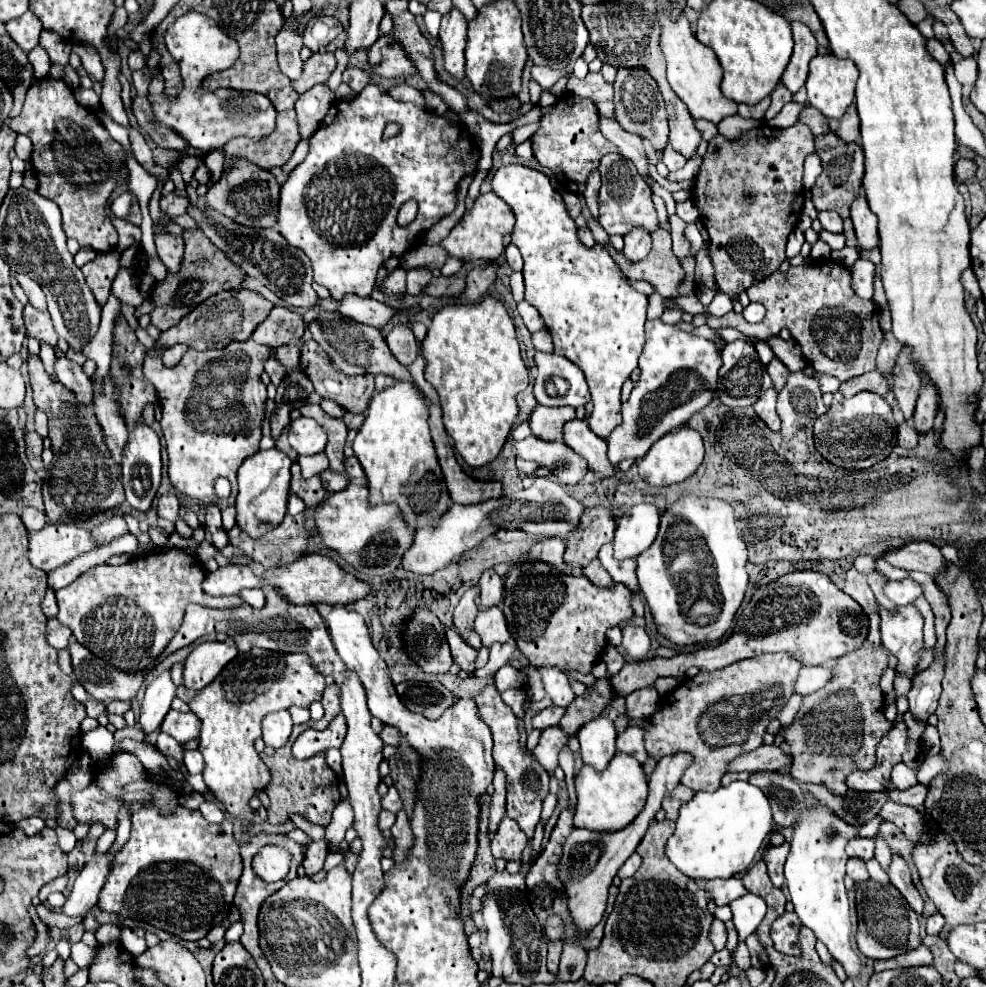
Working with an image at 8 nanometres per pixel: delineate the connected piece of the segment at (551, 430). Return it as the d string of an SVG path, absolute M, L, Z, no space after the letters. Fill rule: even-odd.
M538 406L532 416L530 416L530 428L532 434L542 438L542 440L562 440L562 426L564 422L576 418L576 410L568 406L558 406L558 408L548 408L548 406Z

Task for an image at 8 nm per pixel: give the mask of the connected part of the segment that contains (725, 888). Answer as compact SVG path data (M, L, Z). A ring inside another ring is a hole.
M732 876L728 880L708 880L704 884L704 890L710 894L710 898L716 902L716 906L726 906L730 904L732 900L740 898L746 894L746 888L742 884L740 878Z

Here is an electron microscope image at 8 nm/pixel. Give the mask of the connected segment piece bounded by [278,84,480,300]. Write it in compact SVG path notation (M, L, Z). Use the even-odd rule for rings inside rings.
M368 84L354 100L336 100L332 104L332 108L328 110L328 116L324 118L324 122L332 122L328 126L320 126L316 130L316 134L310 138L310 150L308 150L308 156L304 158L302 164L298 164L292 174L288 176L288 180L282 184L280 188L280 202L278 202L278 232L292 244L292 246L298 246L302 248L308 258L312 260L312 270L314 270L314 280L322 286L326 286L332 294L332 298L344 298L346 294L356 294L356 296L364 296L368 298L370 292L374 290L376 286L376 272L380 270L380 266L394 254L396 258L402 258L402 254L416 246L418 238L422 232L428 232L436 222L440 222L442 218L450 216L456 208L456 200L458 200L458 184L460 180L464 180L466 176L476 176L480 172L478 168L478 160L480 160L480 150L476 148L474 140L470 138L470 134L464 130L462 124L458 122L452 122L444 116L438 116L434 112L428 112L424 106L416 106L412 102L398 102L394 100L392 96L388 96L386 92L382 92L376 84ZM388 122L394 122L400 126L400 132L388 140L382 138L382 132L386 128ZM374 180L374 220L376 220L376 236L374 236L374 228L370 226L370 182ZM406 200L416 200L418 202L418 216L408 224L408 226L398 226L396 222L396 214L400 210L400 206L406 202Z

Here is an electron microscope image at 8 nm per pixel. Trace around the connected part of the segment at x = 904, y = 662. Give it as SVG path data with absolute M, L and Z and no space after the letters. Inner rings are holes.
M914 604L900 606L896 612L880 610L882 622L882 646L890 650L898 658L896 674L904 674L908 678L916 676L918 672L918 660L920 660L920 648L922 644L922 626L924 618L914 608Z

